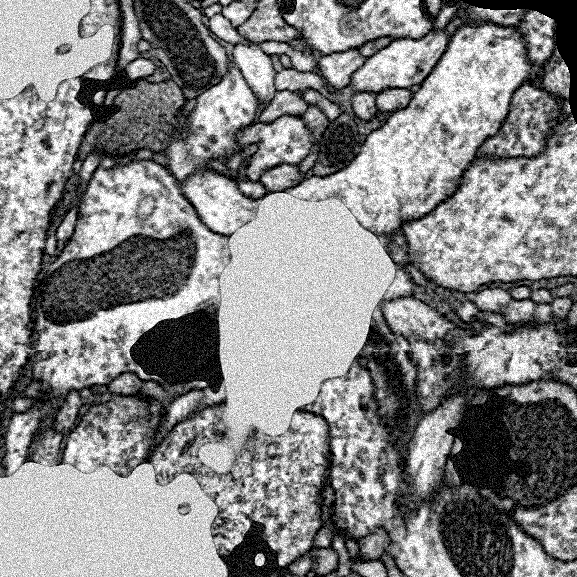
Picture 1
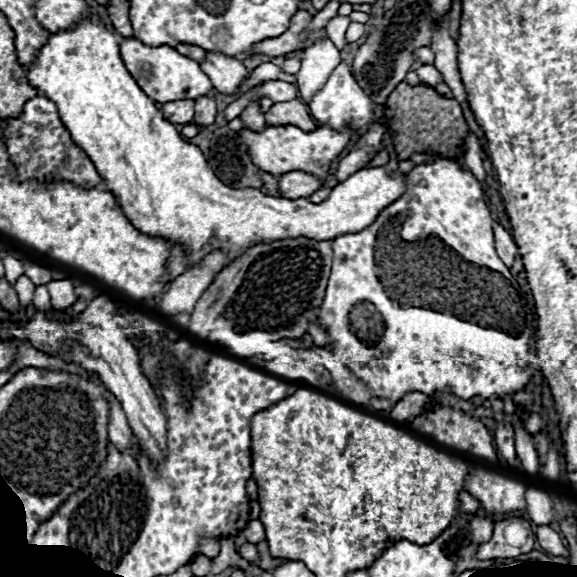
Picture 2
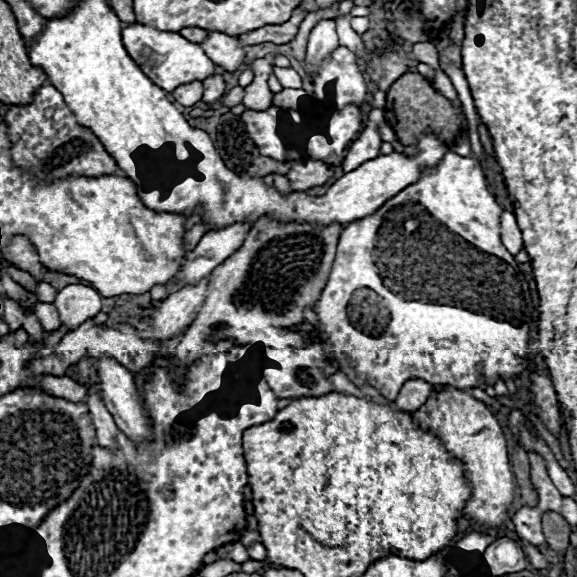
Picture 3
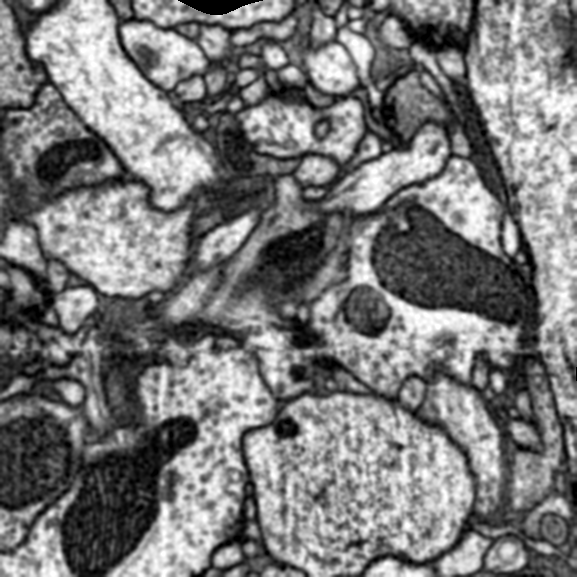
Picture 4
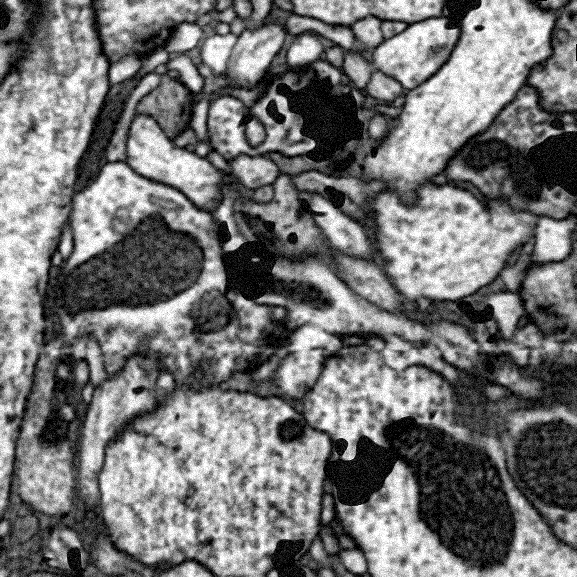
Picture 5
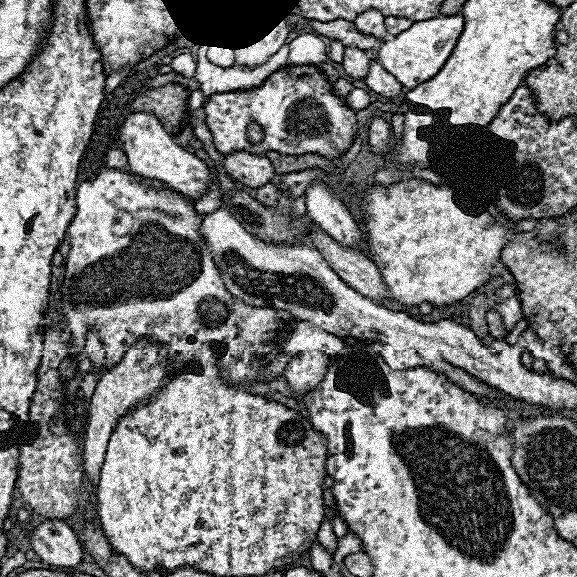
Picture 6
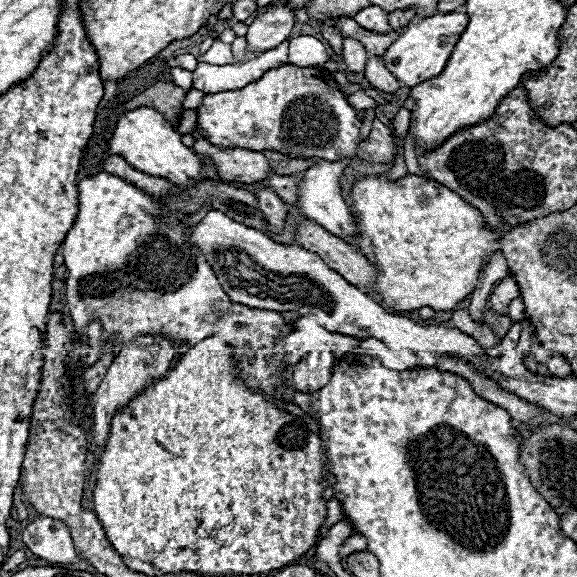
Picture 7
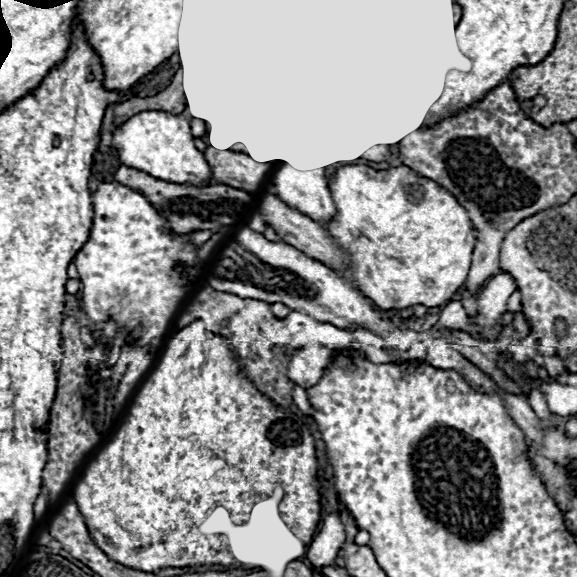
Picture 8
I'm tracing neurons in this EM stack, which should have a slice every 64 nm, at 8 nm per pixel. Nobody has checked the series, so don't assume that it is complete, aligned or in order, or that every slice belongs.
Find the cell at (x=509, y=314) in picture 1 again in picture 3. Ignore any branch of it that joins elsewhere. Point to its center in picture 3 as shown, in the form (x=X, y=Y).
(x=46, y=313)

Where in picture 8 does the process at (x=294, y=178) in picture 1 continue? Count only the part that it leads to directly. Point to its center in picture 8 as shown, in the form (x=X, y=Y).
(x=250, y=174)

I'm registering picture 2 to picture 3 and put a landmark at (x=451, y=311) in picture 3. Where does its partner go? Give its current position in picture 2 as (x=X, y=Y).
(x=446, y=321)

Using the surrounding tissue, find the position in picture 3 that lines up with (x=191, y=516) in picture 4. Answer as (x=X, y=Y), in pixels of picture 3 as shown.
(x=191, y=516)

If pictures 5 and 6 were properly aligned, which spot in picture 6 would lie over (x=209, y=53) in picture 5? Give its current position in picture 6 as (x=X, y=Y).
(x=209, y=53)

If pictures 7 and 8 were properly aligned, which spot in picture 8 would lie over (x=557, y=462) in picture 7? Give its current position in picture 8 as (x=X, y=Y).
(x=553, y=459)

